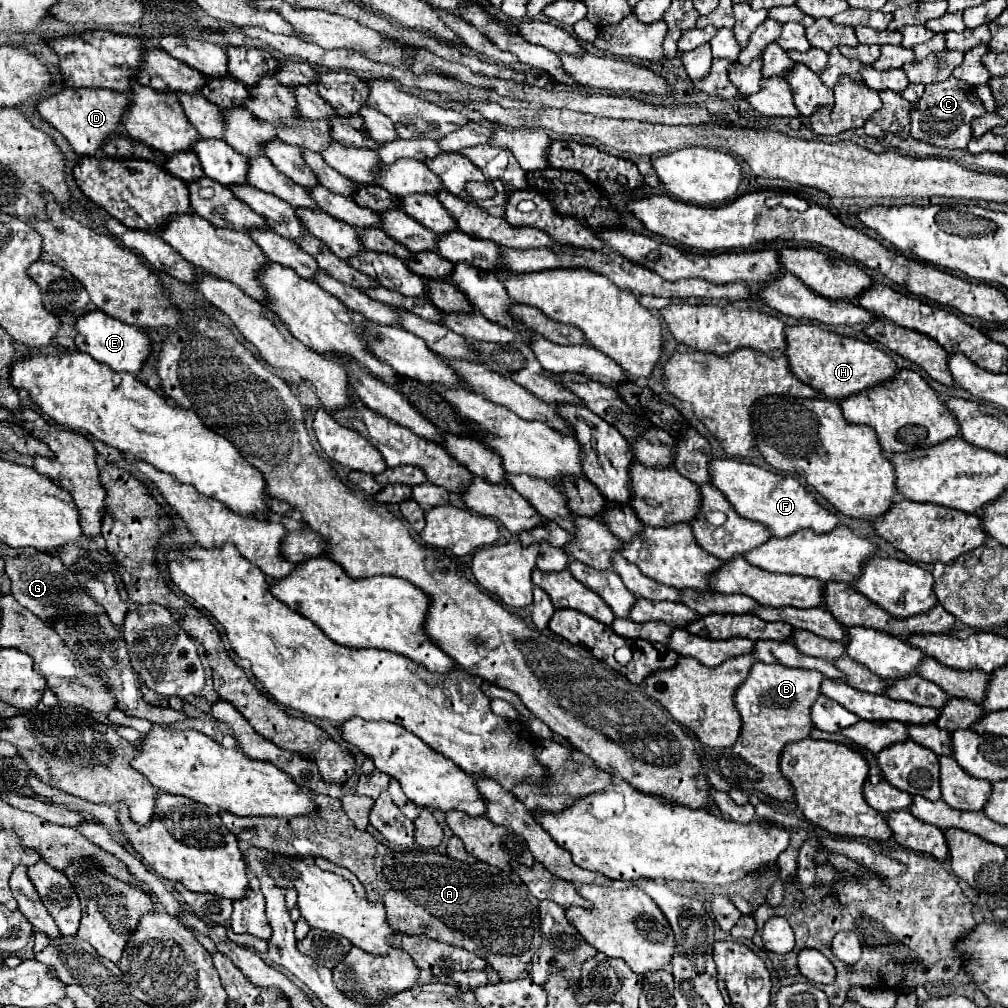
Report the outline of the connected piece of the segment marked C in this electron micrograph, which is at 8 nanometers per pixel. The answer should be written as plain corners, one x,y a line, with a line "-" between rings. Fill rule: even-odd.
951,76
945,82
927,84
921,100
911,106
911,112
909,112
911,136
921,142
929,142
929,144
941,146
941,148
967,148
969,140
973,138
971,120
985,112
987,110
985,110
983,102
979,100
975,88
969,86
967,82
961,82

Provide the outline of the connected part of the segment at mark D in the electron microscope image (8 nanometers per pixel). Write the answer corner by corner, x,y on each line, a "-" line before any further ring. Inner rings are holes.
63,88
57,96
37,104
43,120
55,126
79,156
95,156
107,138
119,132
123,114
129,110
129,98
105,88

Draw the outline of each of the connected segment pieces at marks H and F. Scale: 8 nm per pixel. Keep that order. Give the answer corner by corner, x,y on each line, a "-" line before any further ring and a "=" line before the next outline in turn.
799,324
793,328
787,326
785,334
787,334
787,360
791,372
797,378
801,378
803,384
819,390
821,394
837,402
853,394
865,392
869,388
891,382
899,370
893,358
881,352
879,348
857,338
839,336
815,324
=
721,458
711,462
711,484
727,496
727,500
743,518
765,524
775,538
791,536
797,530
813,530
815,534
827,534
841,524
833,512
823,508
813,498
813,494
807,492
801,482
789,474
777,474
755,464

